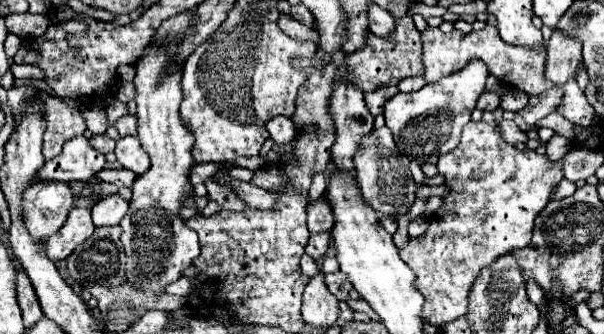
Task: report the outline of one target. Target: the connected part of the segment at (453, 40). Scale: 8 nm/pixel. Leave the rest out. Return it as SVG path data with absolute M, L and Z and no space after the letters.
M487 24L483 30L473 30L469 34L463 34L459 30L451 30L449 34L443 34L439 28L429 28L421 32L421 36L423 36L423 62L425 62L423 78L427 80L427 84L433 84L439 78L457 72L471 58L479 58L487 64L491 76L499 78L505 84L513 84L515 88L527 94L539 94L555 86L543 80L543 52L531 52L531 48L515 48L511 44L503 44L493 24Z

